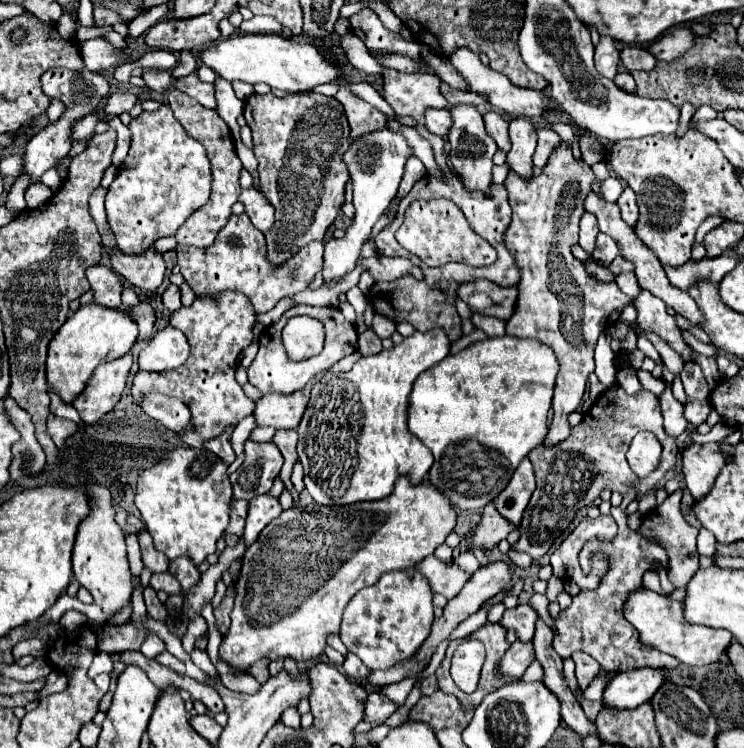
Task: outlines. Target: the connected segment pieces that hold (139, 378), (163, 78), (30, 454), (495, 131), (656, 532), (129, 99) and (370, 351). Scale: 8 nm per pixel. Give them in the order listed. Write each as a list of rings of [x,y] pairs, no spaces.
[[[224,290],[214,296],[196,296],[192,306],[172,312],[169,322],[184,332],[188,339],[191,346],[188,362],[170,372],[138,372],[132,384],[134,402],[140,404],[146,392],[160,392],[180,398],[190,408],[194,424],[194,442],[188,442],[188,446],[202,448],[206,440],[222,434],[226,424],[238,424],[242,418],[254,412],[254,402],[244,394],[242,386],[234,378],[240,352],[254,340],[254,322],[254,308],[250,300],[238,290]]]
[[[146,70],[142,74],[142,80],[146,82],[146,86],[150,90],[156,90],[160,94],[166,92],[170,88],[170,84],[172,84],[172,76],[170,76],[168,70]]]
[[[6,398],[4,404],[10,422],[20,432],[20,440],[12,448],[14,460],[10,466],[10,476],[14,482],[18,482],[18,476],[40,476],[46,464],[46,456],[34,436],[34,424],[30,420],[30,414],[22,410],[12,398]]]
[[[486,112],[484,114],[484,122],[486,122],[486,130],[488,134],[494,138],[494,142],[498,144],[498,150],[502,152],[510,152],[510,138],[508,138],[508,122],[502,120],[502,116],[498,116],[496,112]]]
[[[676,490],[674,494],[668,496],[668,500],[662,506],[656,506],[654,510],[650,510],[644,516],[640,534],[648,536],[656,536],[660,540],[660,544],[666,548],[668,556],[670,556],[670,582],[680,588],[686,586],[690,582],[690,578],[696,574],[698,570],[698,550],[696,550],[696,538],[698,538],[698,530],[688,526],[686,520],[680,514],[680,498],[682,498],[682,490]]]
[[[116,92],[116,94],[108,96],[106,106],[104,106],[106,118],[120,116],[120,114],[124,114],[124,112],[130,112],[136,102],[138,102],[138,96],[130,94],[130,92]]]
[[[366,330],[366,332],[362,332],[360,334],[360,340],[358,340],[358,352],[362,354],[362,356],[374,356],[374,354],[378,354],[380,350],[382,350],[382,340],[376,336],[376,332],[374,330]]]

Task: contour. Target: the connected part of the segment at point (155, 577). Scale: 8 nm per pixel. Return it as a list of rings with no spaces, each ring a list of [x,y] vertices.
[[[170,572],[164,574],[152,574],[150,586],[156,590],[164,590],[166,594],[182,594],[180,584],[174,580],[174,576],[170,576]]]

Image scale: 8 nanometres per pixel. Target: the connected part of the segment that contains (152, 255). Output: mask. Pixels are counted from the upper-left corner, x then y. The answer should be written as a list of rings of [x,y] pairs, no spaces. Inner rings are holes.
[[[154,248],[146,250],[140,256],[126,256],[120,250],[116,250],[110,256],[110,260],[112,260],[112,268],[142,292],[158,290],[164,280],[166,266],[162,254],[158,254]]]

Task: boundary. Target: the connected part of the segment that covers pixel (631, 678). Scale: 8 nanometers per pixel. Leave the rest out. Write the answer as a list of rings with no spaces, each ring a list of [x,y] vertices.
[[[636,668],[620,672],[604,690],[604,704],[610,708],[636,708],[656,694],[668,680],[664,668]]]

